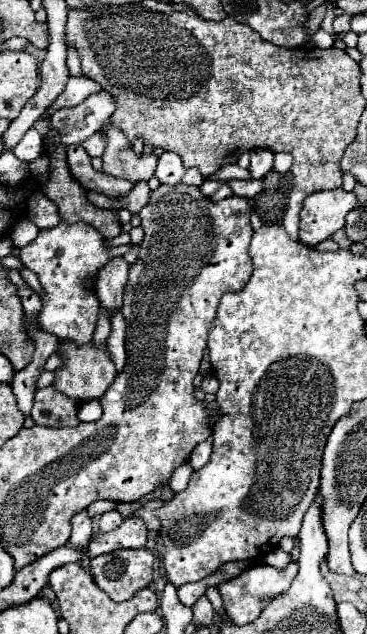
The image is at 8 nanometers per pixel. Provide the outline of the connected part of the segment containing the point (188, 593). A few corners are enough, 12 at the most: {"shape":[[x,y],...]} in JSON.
{"shape":[[219,575],[185,583],[177,589],[179,601],[193,607],[209,587],[219,585]]}

